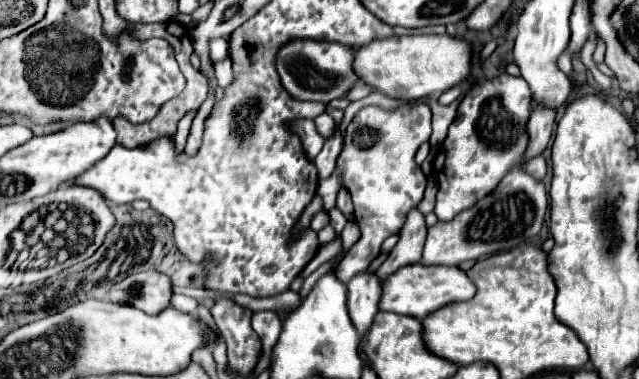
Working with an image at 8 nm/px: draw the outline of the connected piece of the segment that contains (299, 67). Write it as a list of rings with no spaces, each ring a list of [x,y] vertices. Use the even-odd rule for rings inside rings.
[[[295,39],[285,43],[275,55],[275,69],[281,77],[283,87],[289,91],[293,99],[299,101],[321,101],[329,103],[333,99],[343,97],[349,87],[359,83],[351,69],[353,49],[341,43],[329,41],[313,41],[313,39]]]

